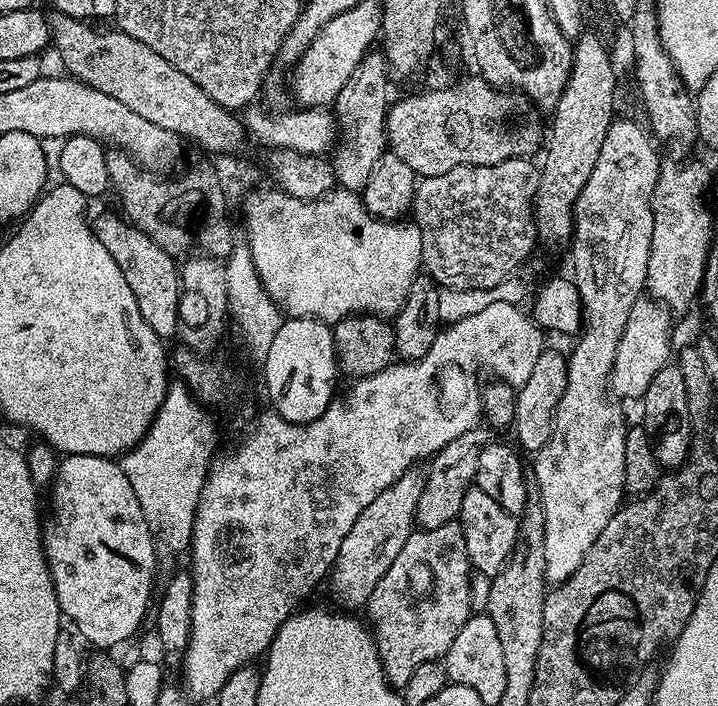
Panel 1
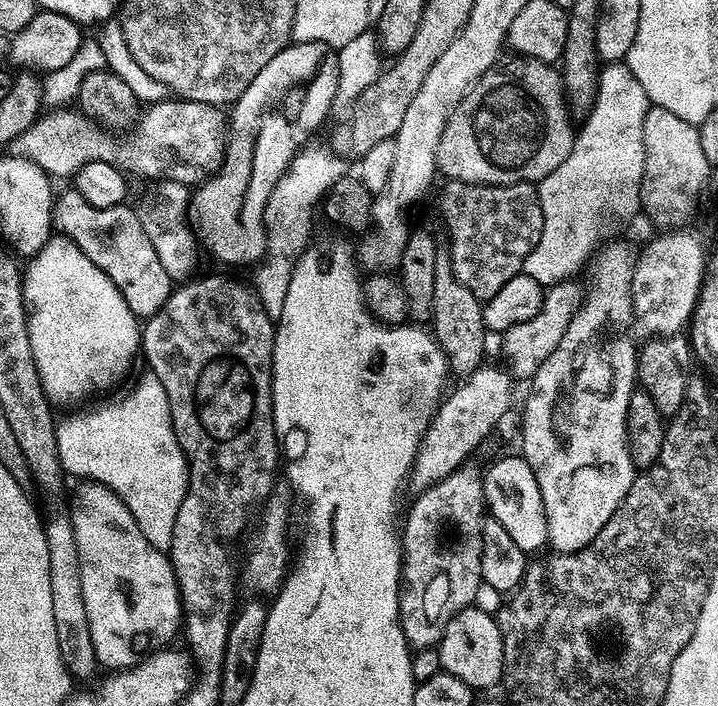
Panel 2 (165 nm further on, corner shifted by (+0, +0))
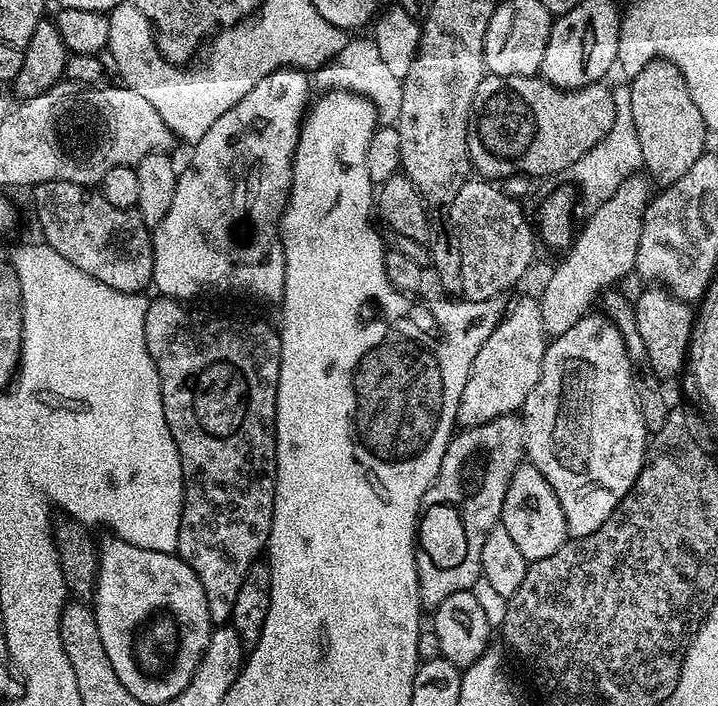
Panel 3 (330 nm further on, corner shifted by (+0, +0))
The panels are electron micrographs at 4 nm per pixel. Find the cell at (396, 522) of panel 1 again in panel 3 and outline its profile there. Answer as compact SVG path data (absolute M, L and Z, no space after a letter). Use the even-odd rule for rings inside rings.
M524 296L507 305L500 322L490 338L482 342L482 350L470 366L466 386L462 386L462 398L458 402L456 423L461 429L473 428L482 422L490 422L499 416L510 416L523 409L530 390L538 386L542 374L542 358L548 349L542 310L539 299Z

